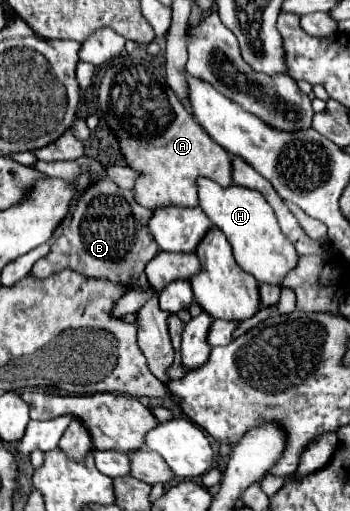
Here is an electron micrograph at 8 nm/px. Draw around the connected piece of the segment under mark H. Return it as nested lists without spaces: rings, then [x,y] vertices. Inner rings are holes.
[[[205,177],[197,179],[197,191],[199,191],[199,207],[211,219],[211,223],[225,233],[227,241],[233,247],[233,255],[239,267],[251,273],[259,283],[281,285],[287,271],[291,271],[297,265],[299,255],[295,253],[295,247],[283,237],[277,217],[271,205],[263,201],[263,195],[251,189],[243,189],[239,185],[221,187],[213,179]]]

